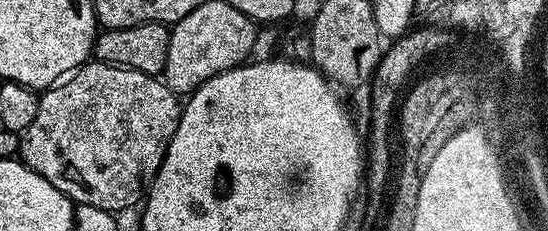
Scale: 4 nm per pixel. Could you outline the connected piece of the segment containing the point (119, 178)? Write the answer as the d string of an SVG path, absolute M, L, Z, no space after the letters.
M89 61L84 66L76 68L63 81L47 88L40 95L38 114L34 117L34 121L30 121L30 125L22 133L19 158L27 167L34 169L34 173L46 177L46 181L50 181L50 185L54 185L54 189L66 193L66 197L71 199L73 204L94 206L94 208L102 211L119 213L118 211L124 211L127 207L134 206L136 202L137 206L145 198L152 178L155 177L156 170L164 159L164 148L174 137L174 129L180 120L181 110L181 100L164 84L163 78L147 75L146 73L138 73L129 67L116 67L112 63Z

